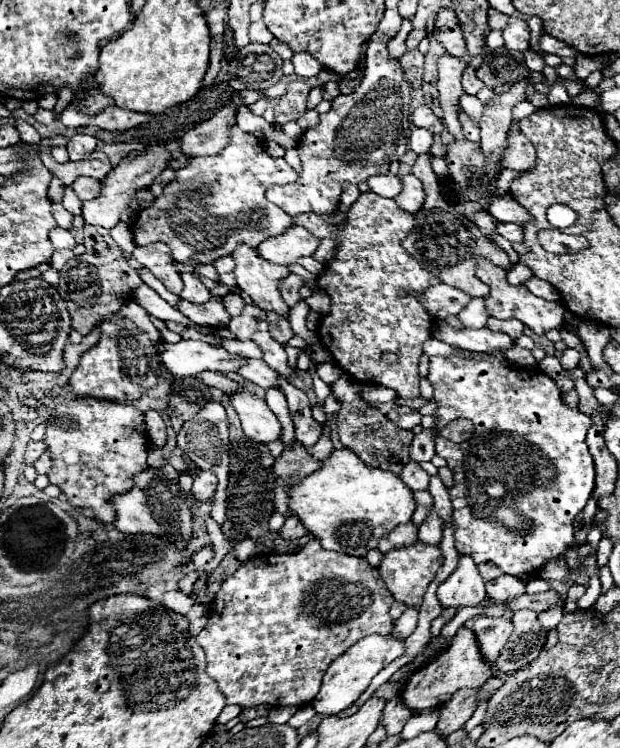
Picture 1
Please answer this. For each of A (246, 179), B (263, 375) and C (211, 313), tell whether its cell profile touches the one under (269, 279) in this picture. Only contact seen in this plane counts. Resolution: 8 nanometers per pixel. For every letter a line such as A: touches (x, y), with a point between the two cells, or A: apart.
A: touches (243, 242)
B: apart
C: apart

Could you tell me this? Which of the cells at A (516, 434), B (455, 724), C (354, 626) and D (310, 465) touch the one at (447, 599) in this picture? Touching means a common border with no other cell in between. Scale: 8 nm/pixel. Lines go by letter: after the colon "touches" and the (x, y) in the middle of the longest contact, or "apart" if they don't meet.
A: touches (470, 555)
B: apart
C: apart
D: apart

